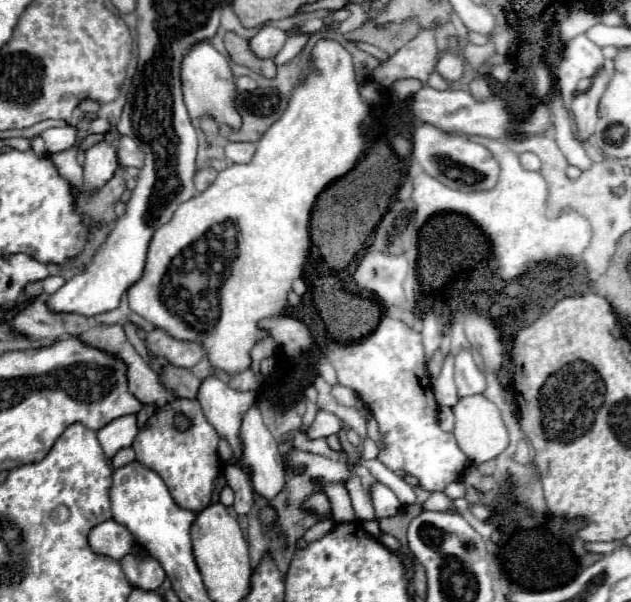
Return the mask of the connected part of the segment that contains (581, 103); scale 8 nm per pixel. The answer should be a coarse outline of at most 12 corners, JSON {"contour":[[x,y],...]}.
{"contour":[[599,70],[587,92],[573,98],[571,110],[579,138],[597,126],[597,104],[609,84]]}

